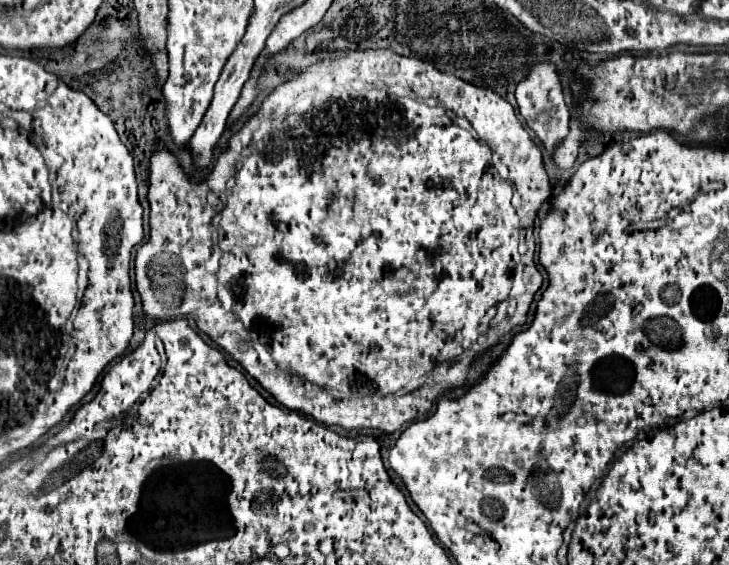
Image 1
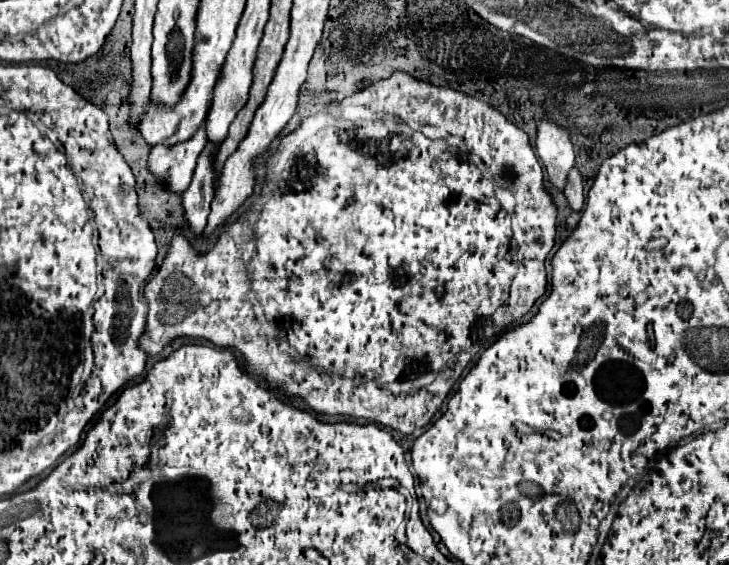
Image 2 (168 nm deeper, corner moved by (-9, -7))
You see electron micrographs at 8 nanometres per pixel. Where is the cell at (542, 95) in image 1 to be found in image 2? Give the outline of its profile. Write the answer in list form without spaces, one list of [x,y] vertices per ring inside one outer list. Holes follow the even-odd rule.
[[[541,120],[537,130],[537,154],[545,164],[547,182],[557,190],[563,190],[567,184],[567,174],[575,164],[575,152],[569,134],[549,120]]]

